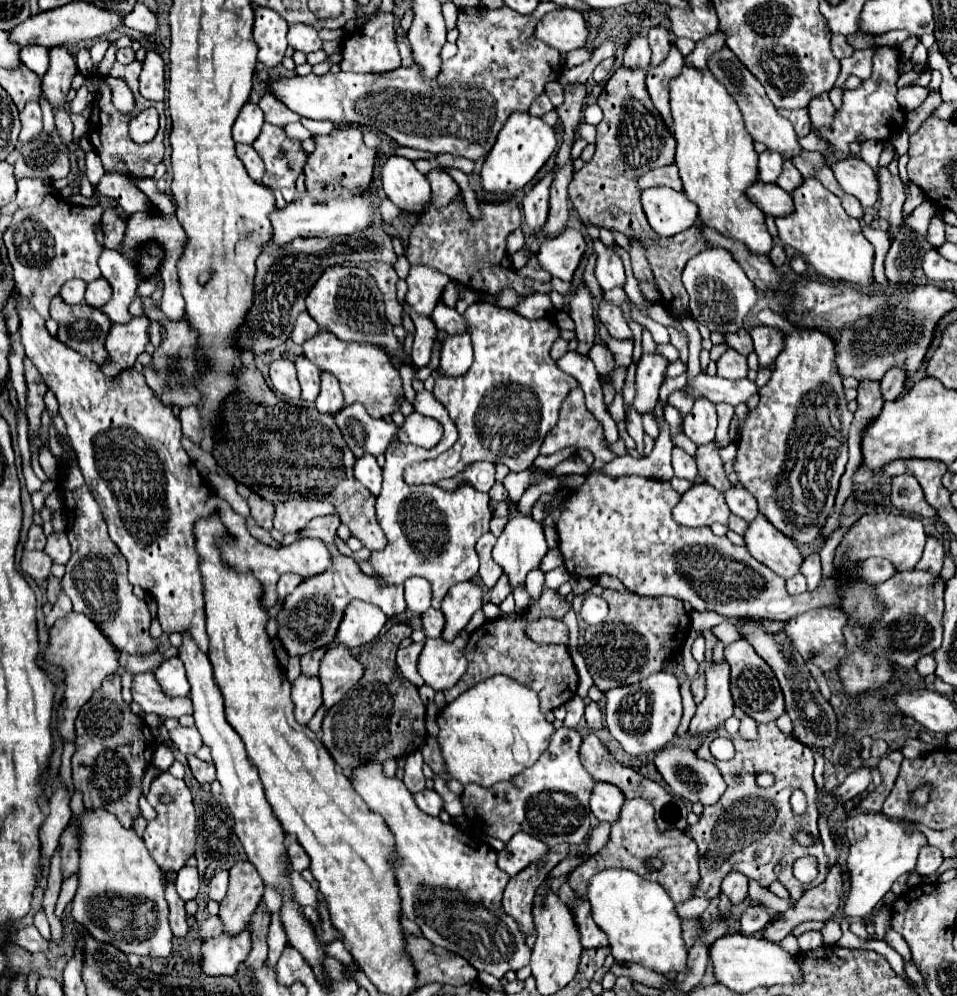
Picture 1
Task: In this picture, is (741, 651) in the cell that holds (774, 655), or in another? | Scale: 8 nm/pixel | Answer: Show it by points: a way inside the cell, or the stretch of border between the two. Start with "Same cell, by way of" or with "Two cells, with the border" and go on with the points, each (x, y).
Two cells, with the border (742, 639), (747, 640), (754, 647), (758, 656), (761, 656), (774, 671), (777, 683), (779, 683), (781, 691), (784, 693), (785, 711)

